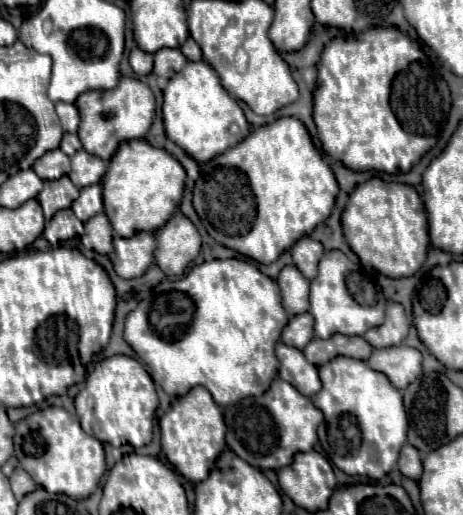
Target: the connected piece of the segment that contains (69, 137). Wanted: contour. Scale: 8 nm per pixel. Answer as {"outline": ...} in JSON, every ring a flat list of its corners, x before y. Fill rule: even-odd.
{"outline":[[64,134,62,142,60,142,60,150,64,150,64,154,72,156,80,148,82,148,82,142,80,142,78,134]]}

